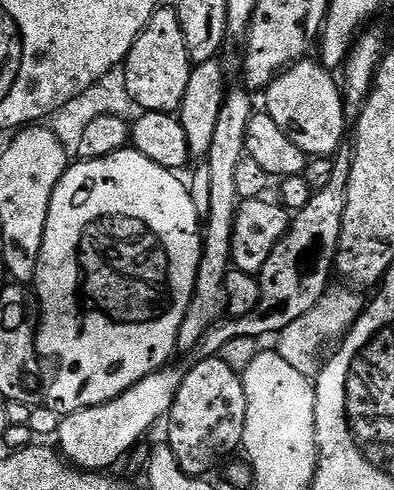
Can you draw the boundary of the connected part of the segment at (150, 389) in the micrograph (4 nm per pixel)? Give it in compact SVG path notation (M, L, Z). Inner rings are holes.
M345 138L331 158L333 171L328 185L312 193L306 206L292 217L286 235L274 247L259 273L258 302L254 310L247 315L229 318L212 325L199 345L190 349L188 360L168 363L153 374L146 375L117 398L101 406L75 411L60 421L56 436L57 446L60 455L72 467L80 471L106 471L107 467L121 459L155 422L160 423L171 411L173 398L176 397L177 390L185 380L185 374L192 369L193 364L218 355L222 346L237 337L261 340L267 334L278 335L289 326L289 323L301 318L301 314L308 313L323 297L329 288L327 280L333 274L335 252L339 247L340 228L344 218L354 153L354 139Z

